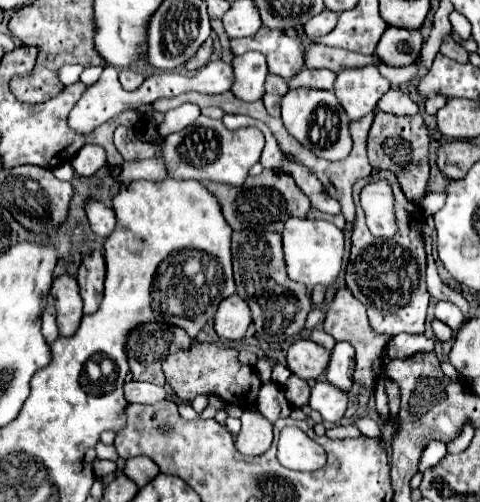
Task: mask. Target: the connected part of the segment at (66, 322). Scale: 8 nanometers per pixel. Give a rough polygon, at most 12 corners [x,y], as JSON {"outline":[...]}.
{"outline":[[59,276],[55,298],[61,336],[75,334],[83,310],[73,276]]}

